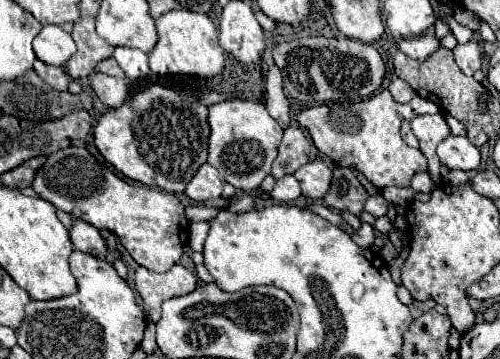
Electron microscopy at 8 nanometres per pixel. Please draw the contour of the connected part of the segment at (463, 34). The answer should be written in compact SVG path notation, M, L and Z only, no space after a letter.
M447 18L446 23L451 27L451 31L453 31L453 35L455 35L455 39L457 39L459 43L467 43L467 41L471 41L471 37L473 37L473 31L471 31L471 29L461 27L461 25L459 25L453 18Z

